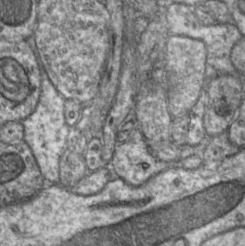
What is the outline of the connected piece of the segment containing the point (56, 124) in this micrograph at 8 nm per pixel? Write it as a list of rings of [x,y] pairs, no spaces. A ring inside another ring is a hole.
[[[38,51],[33,52],[41,75],[41,93],[33,113],[22,121],[24,142],[30,147],[44,180],[58,184],[59,161],[66,150],[67,138],[71,129],[65,122],[64,105],[66,99],[57,91],[48,78]]]

